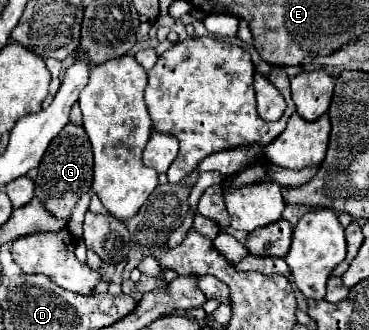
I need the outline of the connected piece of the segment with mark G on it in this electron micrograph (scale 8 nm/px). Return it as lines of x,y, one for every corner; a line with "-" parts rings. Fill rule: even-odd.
68,123
56,139
48,145
48,151
44,153
40,165
38,165
38,177
36,177
36,197
44,203
44,207
56,215
58,219
70,219
72,209
78,201
78,197
86,191
90,191
92,183
92,147
88,141
88,135
84,127

